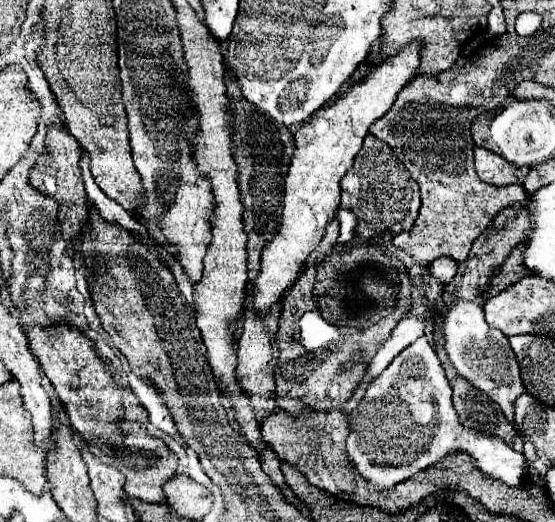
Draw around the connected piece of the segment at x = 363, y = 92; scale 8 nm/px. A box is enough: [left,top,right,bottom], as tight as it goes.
[253,40,423,316]

